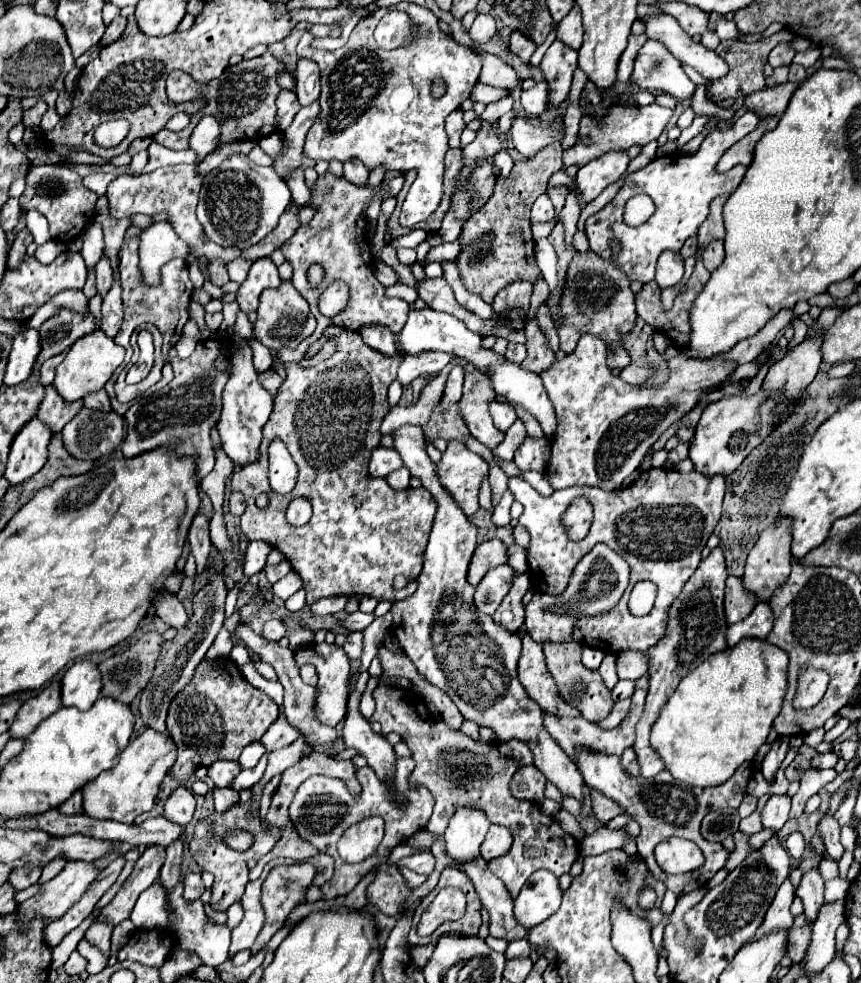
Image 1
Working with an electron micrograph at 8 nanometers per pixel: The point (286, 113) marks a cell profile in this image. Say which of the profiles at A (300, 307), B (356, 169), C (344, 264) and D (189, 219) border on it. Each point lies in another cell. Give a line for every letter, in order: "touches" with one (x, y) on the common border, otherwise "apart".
A: apart
B: apart
C: apart
D: apart

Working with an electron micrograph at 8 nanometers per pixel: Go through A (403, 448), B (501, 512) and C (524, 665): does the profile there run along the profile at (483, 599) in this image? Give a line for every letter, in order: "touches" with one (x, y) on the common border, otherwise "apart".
A: touches (477, 607)
B: apart
C: apart

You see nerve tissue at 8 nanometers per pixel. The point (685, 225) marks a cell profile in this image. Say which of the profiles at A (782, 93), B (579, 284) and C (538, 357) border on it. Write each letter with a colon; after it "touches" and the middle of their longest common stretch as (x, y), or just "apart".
A: touches (754, 113)
B: touches (614, 263)
C: apart

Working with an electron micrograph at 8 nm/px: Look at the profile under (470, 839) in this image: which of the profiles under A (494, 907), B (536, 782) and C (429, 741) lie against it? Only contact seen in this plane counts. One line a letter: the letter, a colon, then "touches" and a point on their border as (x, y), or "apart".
A: touches (467, 863)
B: apart
C: touches (467, 806)

